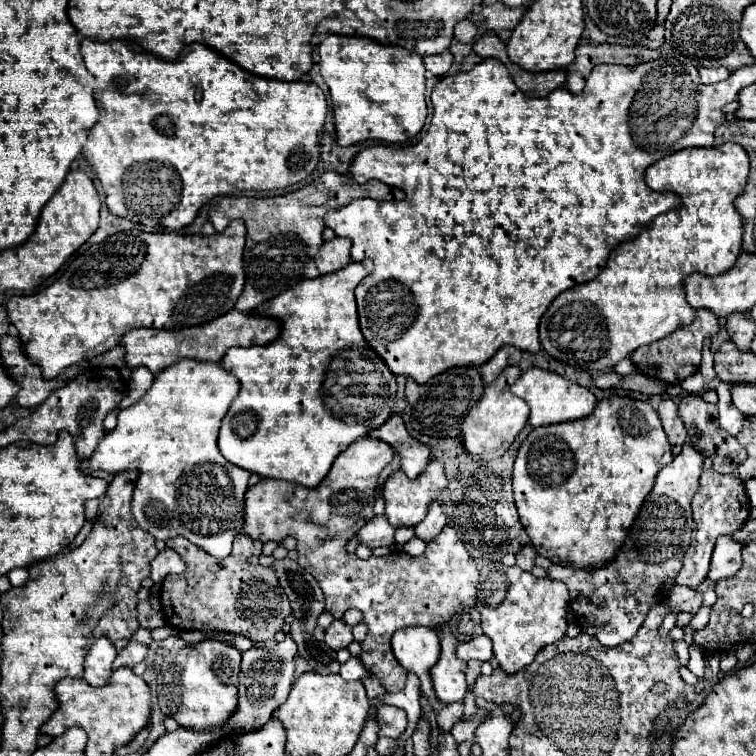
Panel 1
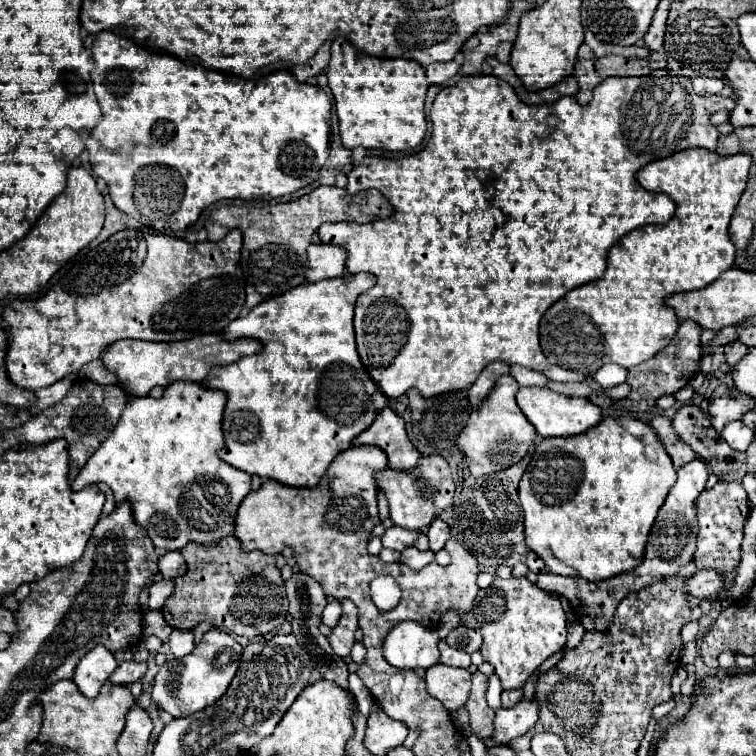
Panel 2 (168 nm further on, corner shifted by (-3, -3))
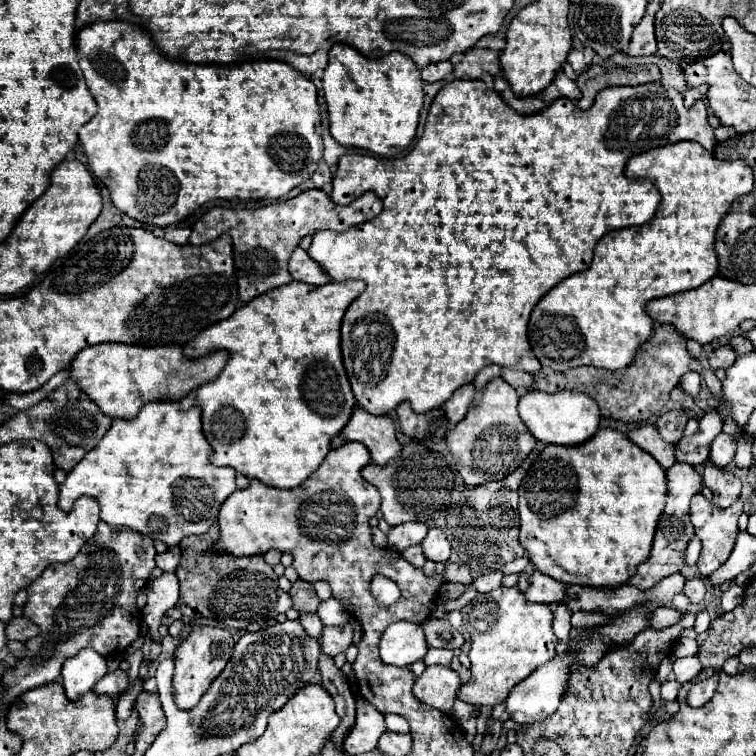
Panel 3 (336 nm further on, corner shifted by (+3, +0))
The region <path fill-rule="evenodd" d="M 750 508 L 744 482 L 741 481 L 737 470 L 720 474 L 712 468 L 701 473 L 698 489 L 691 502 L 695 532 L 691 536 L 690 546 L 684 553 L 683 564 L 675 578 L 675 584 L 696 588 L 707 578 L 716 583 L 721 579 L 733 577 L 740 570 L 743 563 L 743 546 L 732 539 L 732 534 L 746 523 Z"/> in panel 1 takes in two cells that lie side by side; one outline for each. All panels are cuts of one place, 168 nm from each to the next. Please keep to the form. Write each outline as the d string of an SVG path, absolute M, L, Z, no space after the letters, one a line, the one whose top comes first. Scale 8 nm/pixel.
M712 468L701 473L698 489L691 502L695 532L691 536L690 546L684 553L683 564L675 578L675 584L696 588L707 579L716 541L720 536L732 536L735 531L738 531L748 520L750 508L744 482L741 481L737 470L720 474Z
M720 536L711 555L707 578L716 583L721 579L733 577L743 563L742 549L743 546L732 539L732 536Z

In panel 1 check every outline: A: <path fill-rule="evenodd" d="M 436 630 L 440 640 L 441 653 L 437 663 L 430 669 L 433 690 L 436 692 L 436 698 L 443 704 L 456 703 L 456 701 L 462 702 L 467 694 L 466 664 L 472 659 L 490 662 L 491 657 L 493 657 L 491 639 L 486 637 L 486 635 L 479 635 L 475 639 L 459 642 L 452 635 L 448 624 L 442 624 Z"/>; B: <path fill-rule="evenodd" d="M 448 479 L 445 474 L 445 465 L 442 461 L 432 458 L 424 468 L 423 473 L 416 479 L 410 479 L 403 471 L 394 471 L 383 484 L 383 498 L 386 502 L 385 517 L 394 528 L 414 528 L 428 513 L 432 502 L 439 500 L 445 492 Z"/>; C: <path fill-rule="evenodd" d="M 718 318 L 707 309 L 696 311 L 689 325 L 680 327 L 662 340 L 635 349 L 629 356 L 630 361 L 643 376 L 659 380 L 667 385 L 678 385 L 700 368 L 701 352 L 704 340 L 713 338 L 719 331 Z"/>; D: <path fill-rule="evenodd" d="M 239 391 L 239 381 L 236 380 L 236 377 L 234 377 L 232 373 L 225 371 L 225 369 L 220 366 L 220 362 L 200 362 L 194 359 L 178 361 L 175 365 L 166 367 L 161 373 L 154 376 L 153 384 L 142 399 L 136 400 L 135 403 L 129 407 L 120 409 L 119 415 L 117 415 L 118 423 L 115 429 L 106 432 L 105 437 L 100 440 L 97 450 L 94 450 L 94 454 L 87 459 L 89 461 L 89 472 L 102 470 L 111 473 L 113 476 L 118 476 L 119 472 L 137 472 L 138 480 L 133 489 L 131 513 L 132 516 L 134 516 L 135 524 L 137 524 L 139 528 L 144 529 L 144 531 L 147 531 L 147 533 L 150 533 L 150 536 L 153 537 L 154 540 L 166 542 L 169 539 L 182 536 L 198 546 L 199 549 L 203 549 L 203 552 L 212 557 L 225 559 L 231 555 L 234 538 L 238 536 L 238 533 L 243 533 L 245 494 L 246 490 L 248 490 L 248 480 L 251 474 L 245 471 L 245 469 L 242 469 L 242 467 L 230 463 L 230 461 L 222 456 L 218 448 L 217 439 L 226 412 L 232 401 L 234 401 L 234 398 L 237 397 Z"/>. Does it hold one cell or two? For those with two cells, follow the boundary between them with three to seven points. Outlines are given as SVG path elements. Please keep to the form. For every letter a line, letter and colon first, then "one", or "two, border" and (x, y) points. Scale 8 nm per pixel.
A: two, border (458, 641), (454, 647), (455, 654), (466, 662)
B: one
C: one
D: one

